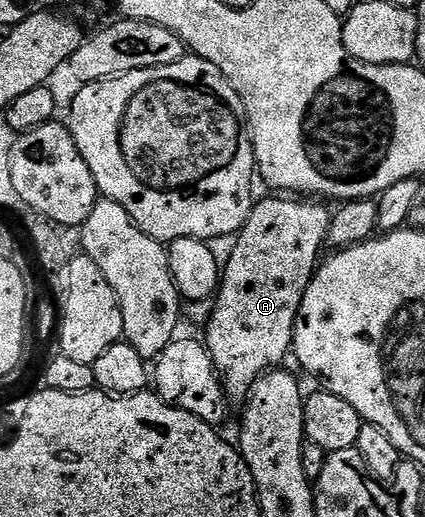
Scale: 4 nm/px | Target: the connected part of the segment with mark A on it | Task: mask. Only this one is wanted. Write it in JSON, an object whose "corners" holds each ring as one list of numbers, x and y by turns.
{"corners":[[276,198,280,200,264,200,255,205,253,207,252,212,248,215,248,221,244,223,244,227,240,229,238,235,235,237,234,243,236,245,233,246,232,248,232,253,229,254,228,260,226,256,226,263,223,265,222,268,222,275,220,278,220,286,219,289,214,297,214,304,217,304,217,308,213,310,212,312,212,317,209,318,208,320,208,333,205,334,205,336,202,336,203,343,206,345,208,349,208,353,210,354,210,358,214,362,214,370,216,371,216,377,220,379,220,385,224,388,224,395,227,397,229,401,232,400,240,400,243,401,245,397,247,397,248,393,251,392,252,387,254,386,254,382,256,379,258,379,259,376,263,376,264,373,266,372,271,372,273,369,275,369,277,366,283,365,280,364,284,360,284,355,291,353,293,351,293,346,292,346,292,335,294,334,294,330,296,329,296,319,298,318,298,310,302,306,302,298,304,297,304,292,305,290,308,289,310,286,310,282,312,281,312,275,316,272,316,269,318,265,321,263,322,260,322,255,320,256,320,247,325,247,327,238,328,238,328,227,332,224,332,212,329,211,329,209,324,209,323,206,325,205,320,202,313,202,311,199,308,198]]}

